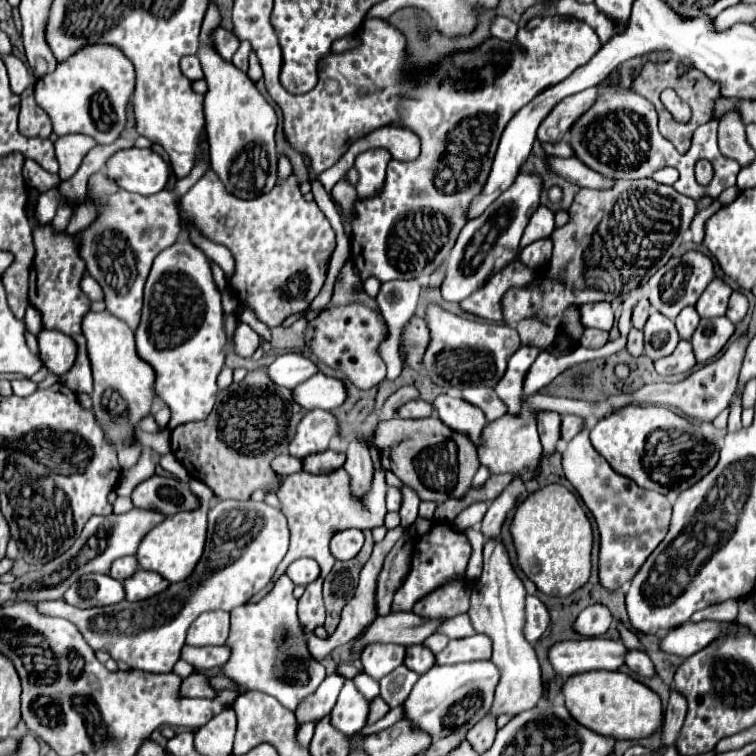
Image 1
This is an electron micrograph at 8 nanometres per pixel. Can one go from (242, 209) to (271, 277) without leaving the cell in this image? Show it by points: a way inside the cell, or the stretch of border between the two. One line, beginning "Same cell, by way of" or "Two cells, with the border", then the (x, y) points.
Same cell, by way of (249, 251), (268, 276)

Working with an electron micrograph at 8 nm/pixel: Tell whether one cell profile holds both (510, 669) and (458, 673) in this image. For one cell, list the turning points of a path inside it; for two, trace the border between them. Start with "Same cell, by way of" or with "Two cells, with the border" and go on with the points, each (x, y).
Two cells, with the border (490, 659), (491, 662), (493, 662), (493, 664), (500, 670), (499, 683), (497, 684), (494, 693), (492, 709)

